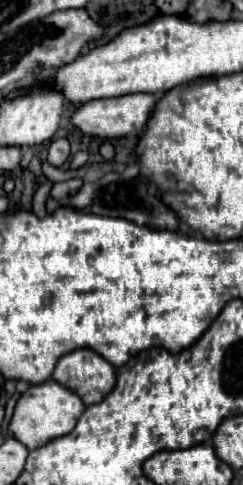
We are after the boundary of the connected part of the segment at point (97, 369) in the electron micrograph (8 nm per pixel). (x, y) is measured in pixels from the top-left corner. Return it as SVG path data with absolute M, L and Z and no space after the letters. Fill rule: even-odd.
M90 348L64 354L58 360L52 378L76 392L84 404L100 402L112 390L112 386L116 386L114 366Z

